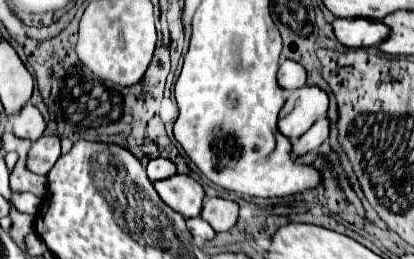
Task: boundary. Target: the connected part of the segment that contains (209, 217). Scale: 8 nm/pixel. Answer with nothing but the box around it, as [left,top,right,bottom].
[201,197,239,231]

